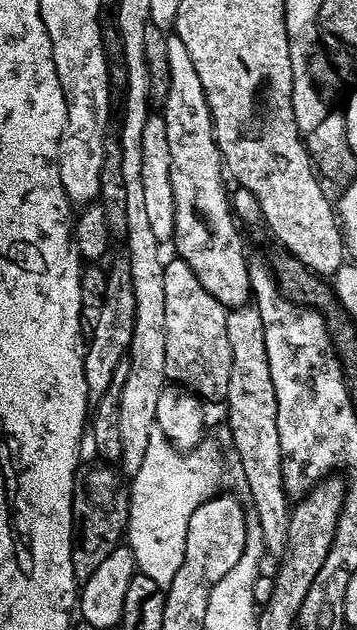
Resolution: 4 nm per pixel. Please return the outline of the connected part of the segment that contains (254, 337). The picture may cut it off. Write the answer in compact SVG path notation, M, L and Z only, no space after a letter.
M254 305L228 310L225 333L229 333L229 349L233 353L229 393L225 400L227 427L231 430L231 443L235 446L235 455L239 458L243 479L247 482L248 489L251 490L251 499L255 502L256 513L259 514L257 522L263 534L266 554L279 557L287 548L291 507L281 477L281 441L277 441L277 393L273 393L273 377L269 374L269 357L265 353L265 325L261 325L261 313Z

